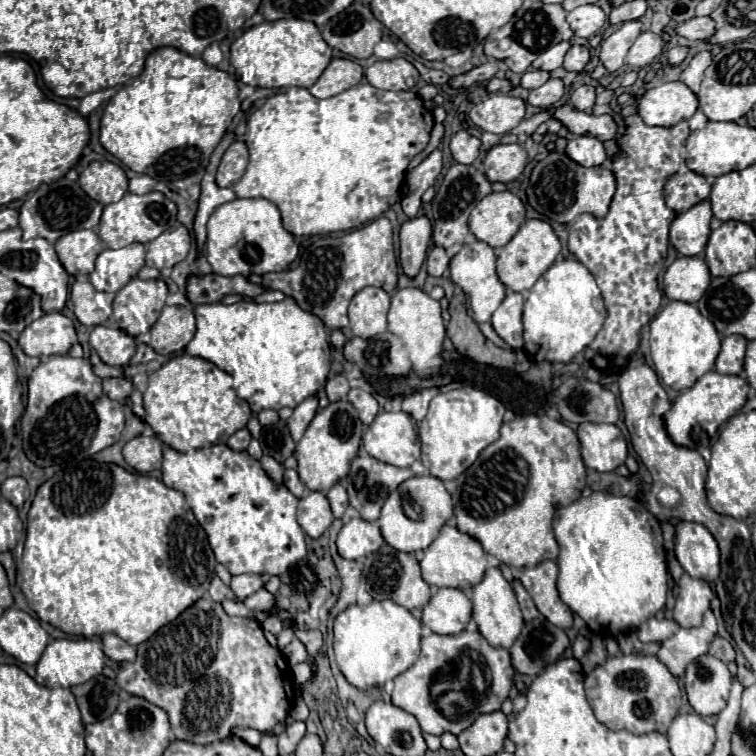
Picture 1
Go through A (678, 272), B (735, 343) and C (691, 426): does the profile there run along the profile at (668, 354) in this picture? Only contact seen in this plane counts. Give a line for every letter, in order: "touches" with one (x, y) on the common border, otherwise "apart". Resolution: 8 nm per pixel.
A: touches (681, 300)
B: touches (717, 353)
C: touches (696, 380)

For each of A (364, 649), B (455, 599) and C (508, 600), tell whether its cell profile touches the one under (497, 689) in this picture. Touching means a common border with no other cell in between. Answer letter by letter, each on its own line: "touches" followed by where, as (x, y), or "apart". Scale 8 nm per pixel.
A: touches (405, 670)
B: touches (447, 634)
C: touches (489, 642)

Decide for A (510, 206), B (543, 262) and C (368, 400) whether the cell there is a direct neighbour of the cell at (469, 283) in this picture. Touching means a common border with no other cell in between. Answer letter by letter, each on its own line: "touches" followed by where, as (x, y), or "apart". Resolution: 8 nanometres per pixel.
A: touches (486, 243)
B: touches (497, 273)
C: apart

